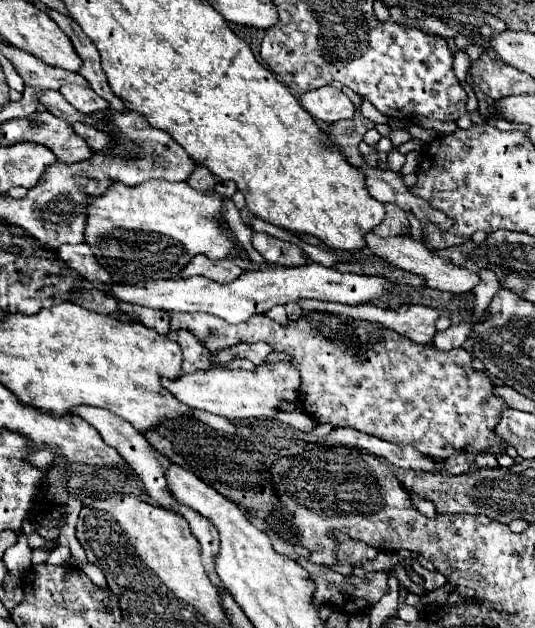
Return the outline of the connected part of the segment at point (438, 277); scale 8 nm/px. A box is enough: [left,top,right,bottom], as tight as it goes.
[366,232,480,294]

